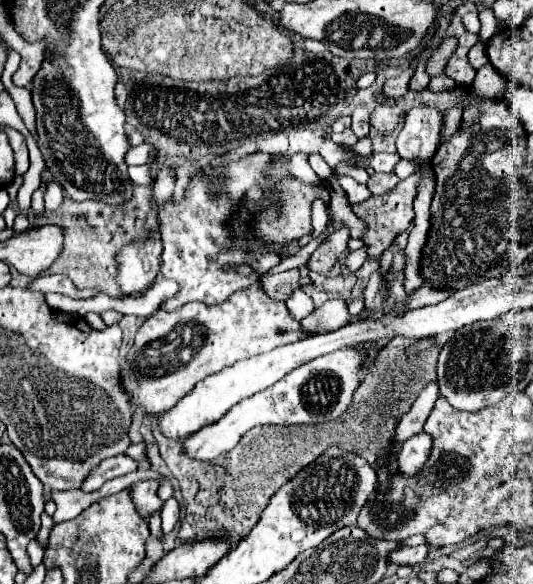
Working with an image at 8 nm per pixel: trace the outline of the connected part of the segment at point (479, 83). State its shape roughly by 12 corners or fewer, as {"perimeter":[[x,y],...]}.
{"perimeter":[[491,64],[477,72],[473,88],[479,96],[501,98],[503,76]]}

